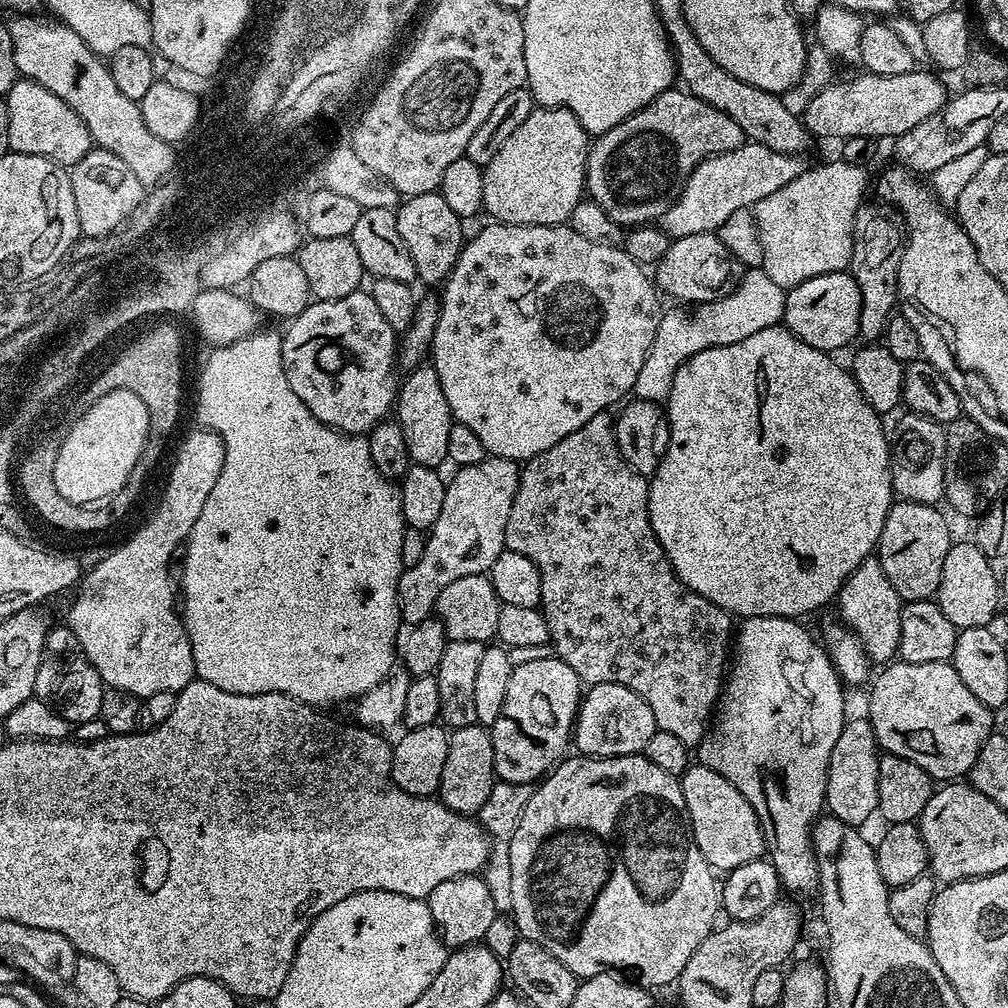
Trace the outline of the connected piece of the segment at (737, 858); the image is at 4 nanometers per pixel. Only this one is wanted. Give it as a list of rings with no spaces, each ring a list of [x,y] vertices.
[[[696,762],[684,771],[679,782],[682,798],[686,798],[694,842],[698,850],[702,850],[702,858],[706,858],[708,865],[717,873],[727,874],[765,855],[764,832],[750,802],[746,802],[740,791],[722,778],[722,774]]]

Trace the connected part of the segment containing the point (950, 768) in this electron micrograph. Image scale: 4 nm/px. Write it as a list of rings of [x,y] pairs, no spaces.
[[[892,662],[883,669],[884,672],[880,677],[873,679],[870,684],[872,693],[868,696],[868,712],[866,712],[867,720],[874,726],[874,734],[876,735],[876,743],[887,755],[897,756],[898,758],[906,758],[910,762],[914,762],[914,766],[922,766],[922,770],[926,770],[926,774],[932,776],[936,782],[956,782],[961,778],[967,777],[968,772],[974,766],[974,762],[978,758],[978,754],[982,750],[982,746],[993,735],[992,716],[993,709],[987,708],[982,702],[978,702],[978,698],[974,698],[974,694],[970,694],[970,690],[962,682],[962,678],[958,678],[958,670],[954,670],[951,662],[922,662],[921,664],[905,664],[903,662]]]

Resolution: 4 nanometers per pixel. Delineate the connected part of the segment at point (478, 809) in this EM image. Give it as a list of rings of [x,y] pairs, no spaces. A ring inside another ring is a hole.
[[[477,723],[451,729],[448,732],[446,762],[442,765],[442,782],[438,793],[440,803],[463,816],[475,817],[487,809],[484,807],[492,796],[495,784],[498,784],[498,777],[491,731]]]

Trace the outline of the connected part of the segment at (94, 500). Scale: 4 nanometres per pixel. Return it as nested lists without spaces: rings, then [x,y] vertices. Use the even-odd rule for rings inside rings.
[[[114,389],[75,420],[68,429],[54,462],[52,482],[66,502],[96,506],[107,501],[130,478],[148,438],[146,407],[129,390]]]

